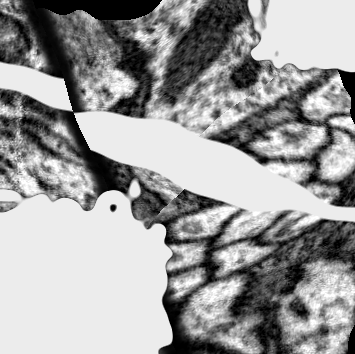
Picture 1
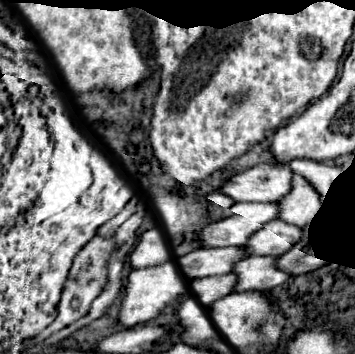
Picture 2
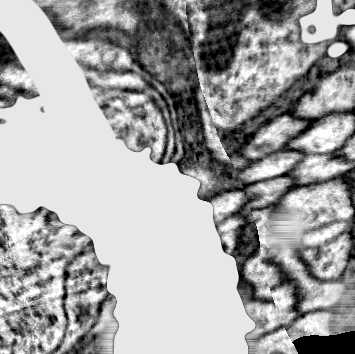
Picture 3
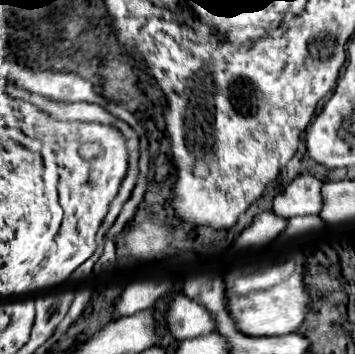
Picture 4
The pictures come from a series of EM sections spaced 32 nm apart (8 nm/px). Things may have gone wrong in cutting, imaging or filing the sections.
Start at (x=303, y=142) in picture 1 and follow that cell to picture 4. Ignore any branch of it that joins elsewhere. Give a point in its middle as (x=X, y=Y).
(x=306, y=195)

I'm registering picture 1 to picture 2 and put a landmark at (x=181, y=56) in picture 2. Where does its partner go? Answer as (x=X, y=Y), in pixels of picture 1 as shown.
(x=170, y=56)

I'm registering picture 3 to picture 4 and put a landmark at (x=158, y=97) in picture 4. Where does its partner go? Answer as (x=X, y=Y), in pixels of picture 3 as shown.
(x=187, y=68)

